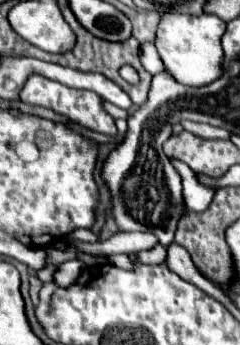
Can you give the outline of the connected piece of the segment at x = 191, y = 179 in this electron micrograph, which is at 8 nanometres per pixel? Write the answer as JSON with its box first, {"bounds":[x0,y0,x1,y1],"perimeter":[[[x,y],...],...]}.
{"bounds":[173,160,217,212],"perimeter":[[[173,160],[173,166],[177,168],[177,172],[183,178],[183,198],[185,198],[185,206],[187,212],[203,212],[207,210],[211,198],[215,196],[217,188],[207,188],[199,182],[197,174],[181,160]]]}

